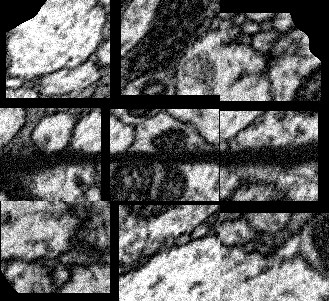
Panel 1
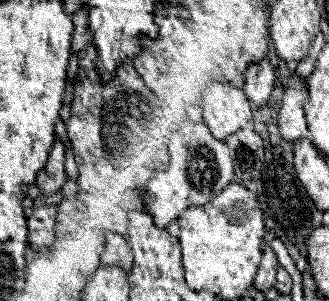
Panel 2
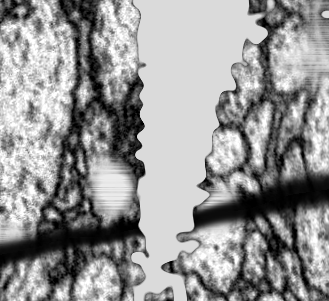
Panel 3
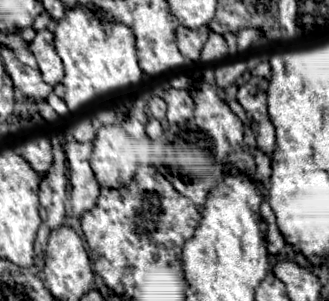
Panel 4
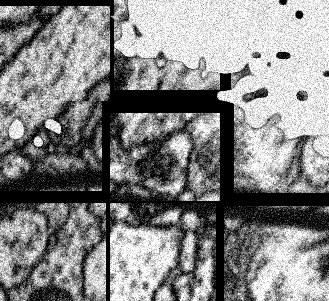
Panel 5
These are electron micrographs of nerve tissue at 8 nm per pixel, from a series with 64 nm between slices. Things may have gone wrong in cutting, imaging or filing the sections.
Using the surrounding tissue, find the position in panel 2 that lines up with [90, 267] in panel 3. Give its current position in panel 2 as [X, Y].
[99, 278]

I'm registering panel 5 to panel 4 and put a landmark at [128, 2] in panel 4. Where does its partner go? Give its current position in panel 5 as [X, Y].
[69, 283]

